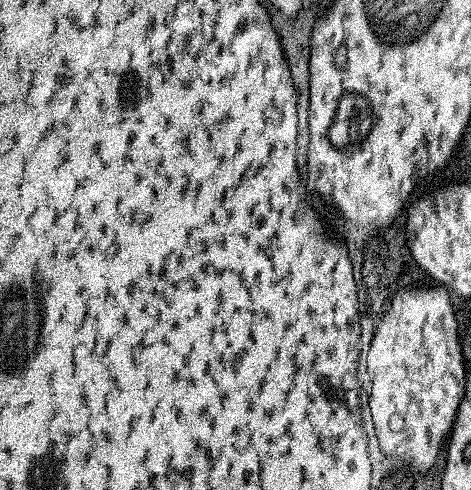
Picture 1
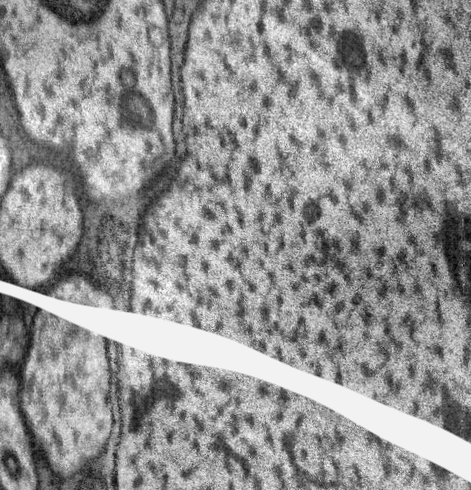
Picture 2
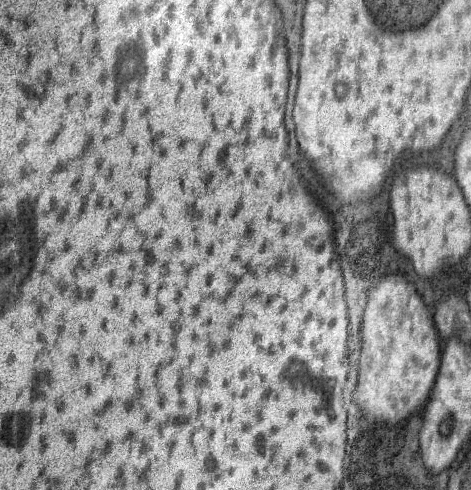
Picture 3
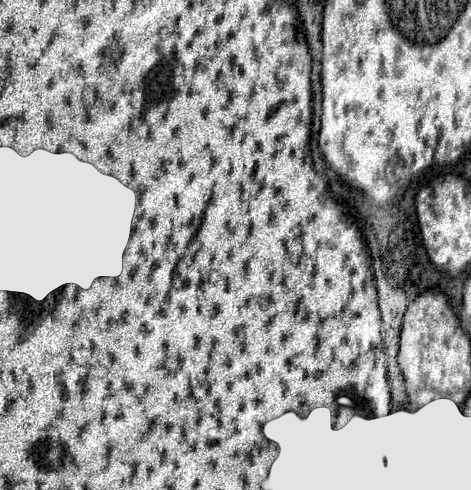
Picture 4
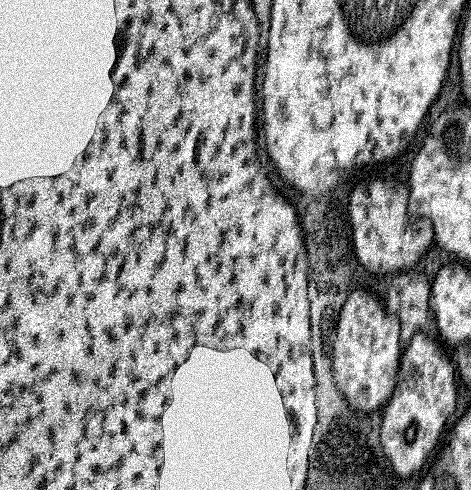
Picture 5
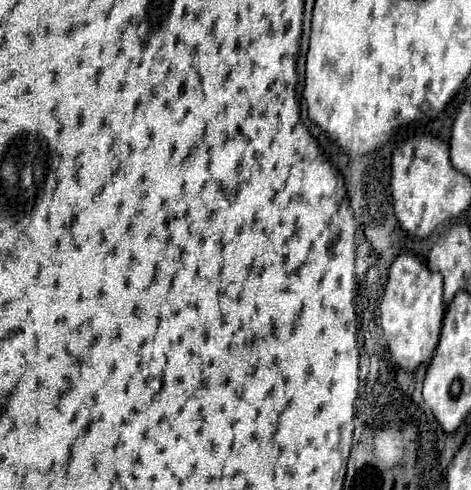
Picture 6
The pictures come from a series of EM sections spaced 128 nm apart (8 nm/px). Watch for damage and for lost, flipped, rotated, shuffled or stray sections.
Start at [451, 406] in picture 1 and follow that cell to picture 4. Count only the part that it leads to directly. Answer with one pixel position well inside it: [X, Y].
[437, 357]

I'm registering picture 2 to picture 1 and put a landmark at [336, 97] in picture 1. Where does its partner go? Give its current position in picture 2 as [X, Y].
[141, 82]

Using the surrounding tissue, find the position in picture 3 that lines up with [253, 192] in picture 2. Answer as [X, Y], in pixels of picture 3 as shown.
[220, 199]

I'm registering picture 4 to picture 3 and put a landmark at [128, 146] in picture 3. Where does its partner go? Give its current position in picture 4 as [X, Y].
[157, 176]

